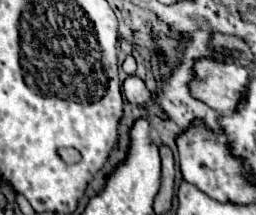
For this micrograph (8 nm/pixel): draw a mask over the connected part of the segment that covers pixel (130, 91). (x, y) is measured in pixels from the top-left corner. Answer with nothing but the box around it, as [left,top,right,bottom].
[124,76,152,104]

